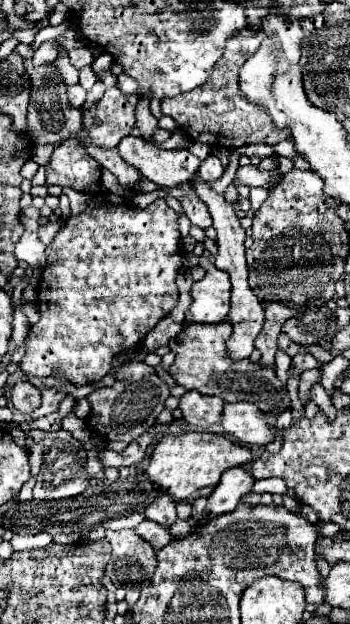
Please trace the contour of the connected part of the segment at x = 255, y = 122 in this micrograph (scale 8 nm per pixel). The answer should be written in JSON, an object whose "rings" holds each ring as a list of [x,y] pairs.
{"rings":[[[244,28],[242,34],[228,40],[224,56],[210,72],[210,80],[206,84],[190,90],[188,94],[180,94],[176,98],[166,98],[162,102],[162,112],[172,116],[178,122],[178,126],[194,142],[202,142],[202,144],[210,144],[210,146],[216,144],[216,146],[234,150],[234,148],[240,148],[240,146],[252,144],[252,142],[278,144],[284,138],[288,138],[288,134],[280,134],[280,130],[276,130],[276,126],[272,126],[272,122],[268,122],[268,118],[264,118],[262,110],[256,110],[256,106],[252,106],[240,94],[238,68],[248,60],[248,54],[252,54],[252,50],[256,50],[256,46],[258,46],[256,32],[250,28]]]}

